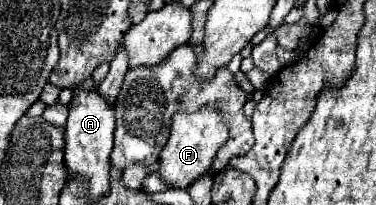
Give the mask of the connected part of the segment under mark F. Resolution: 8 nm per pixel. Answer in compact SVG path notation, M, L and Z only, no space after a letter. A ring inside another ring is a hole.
M201 107L195 115L175 115L171 123L171 135L159 157L159 175L171 189L187 189L211 167L215 153L227 141L227 125L215 107Z

